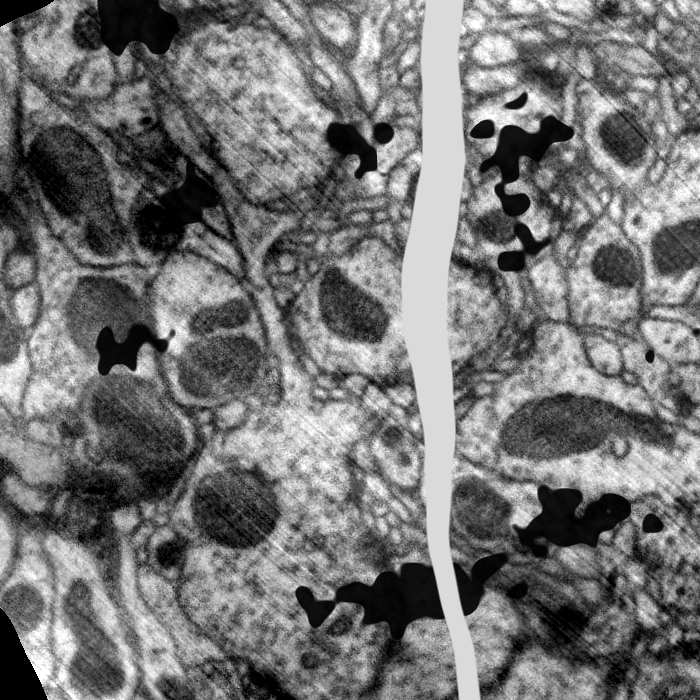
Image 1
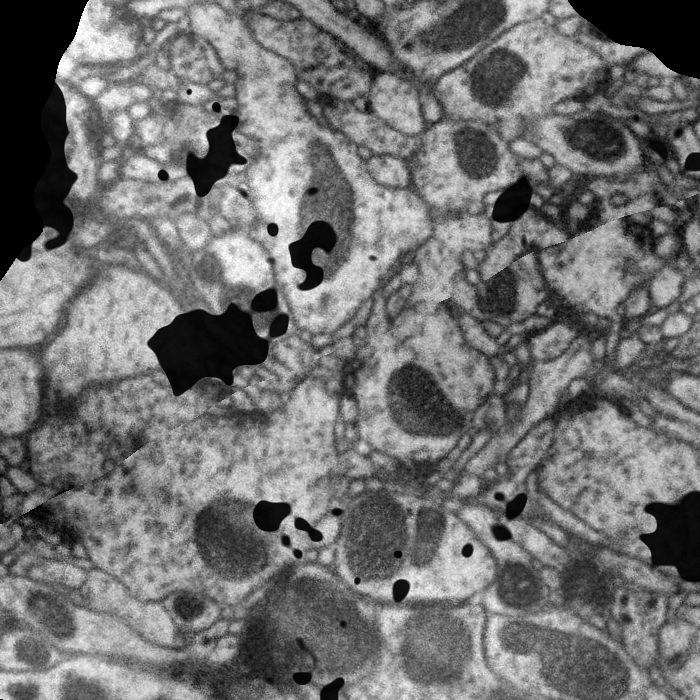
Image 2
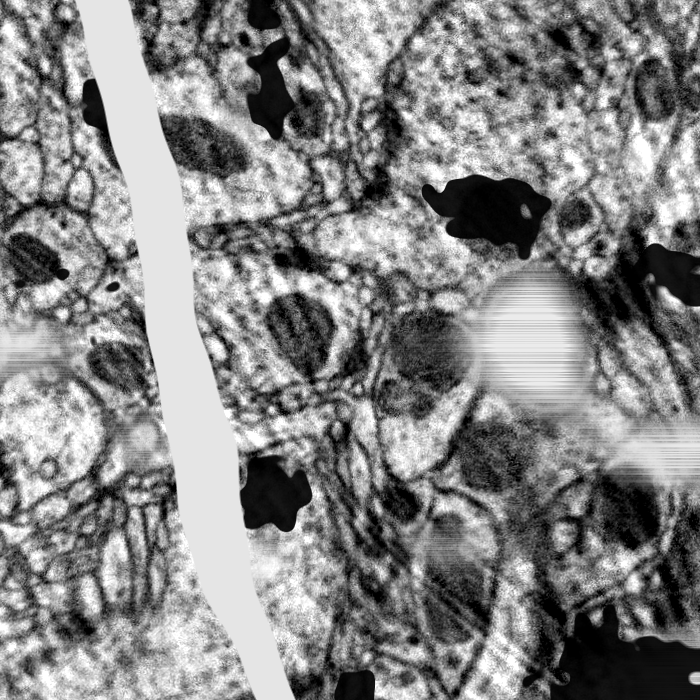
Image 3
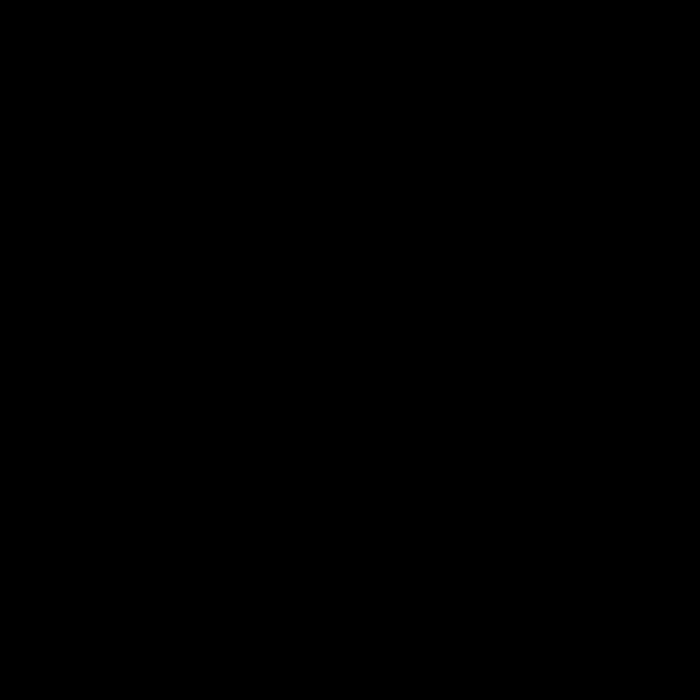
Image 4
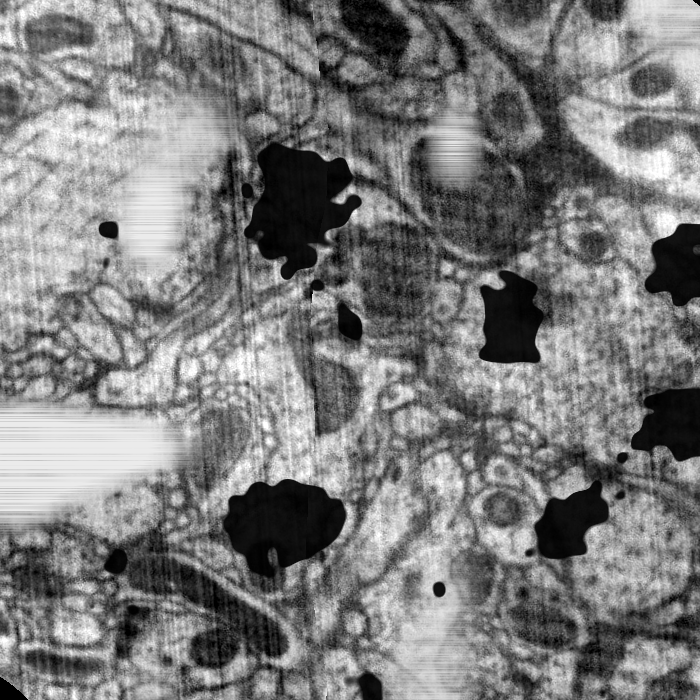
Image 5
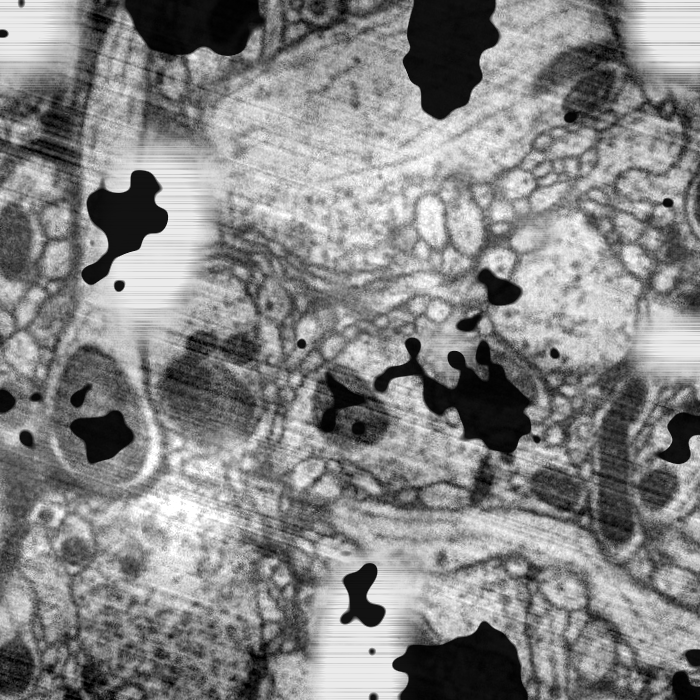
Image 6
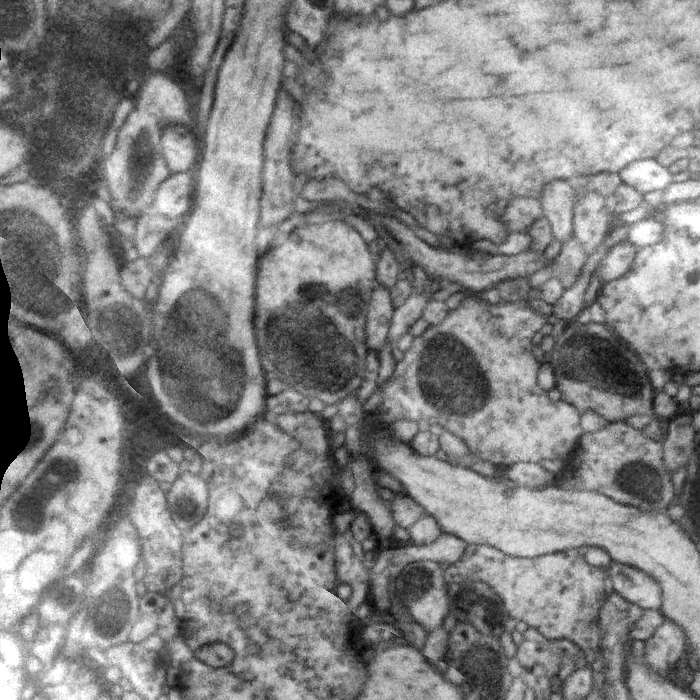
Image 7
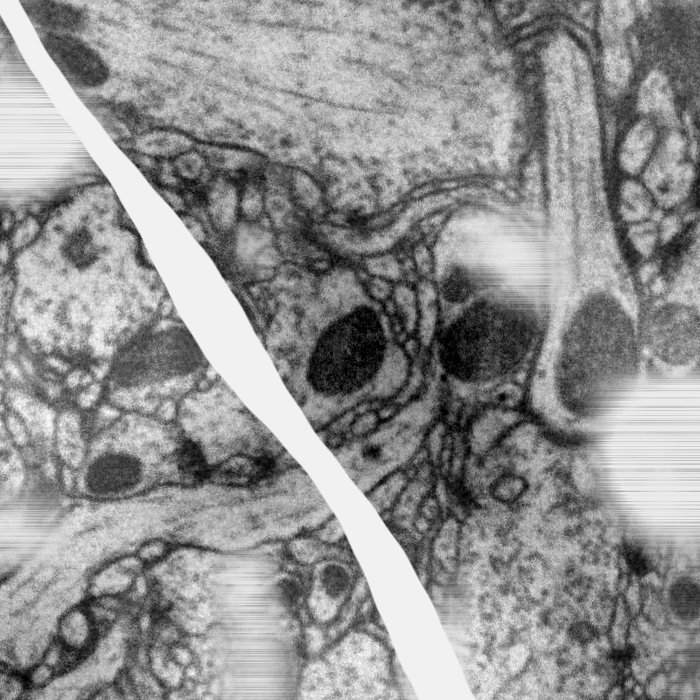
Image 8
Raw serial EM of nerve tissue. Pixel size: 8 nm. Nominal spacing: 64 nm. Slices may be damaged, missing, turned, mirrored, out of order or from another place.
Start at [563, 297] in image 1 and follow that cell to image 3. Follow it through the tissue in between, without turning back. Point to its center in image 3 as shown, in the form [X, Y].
[284, 322]

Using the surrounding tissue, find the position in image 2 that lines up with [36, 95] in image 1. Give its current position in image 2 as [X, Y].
[661, 698]

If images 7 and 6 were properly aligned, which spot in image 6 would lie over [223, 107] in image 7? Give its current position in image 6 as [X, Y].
[86, 171]

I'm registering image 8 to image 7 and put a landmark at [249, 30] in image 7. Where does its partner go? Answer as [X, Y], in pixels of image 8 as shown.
[563, 27]

